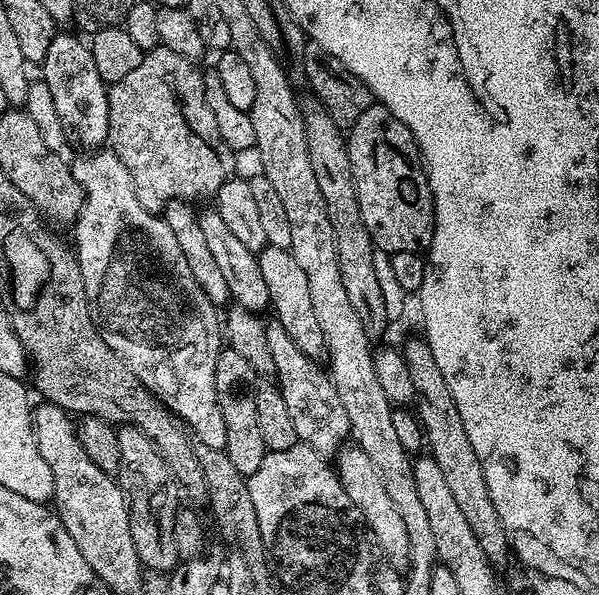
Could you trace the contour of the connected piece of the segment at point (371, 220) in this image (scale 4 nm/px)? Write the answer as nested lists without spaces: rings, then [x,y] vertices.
[[[371,104],[352,124],[346,138],[348,160],[352,164],[352,176],[356,196],[360,204],[360,216],[364,220],[364,228],[368,228],[368,236],[375,247],[387,255],[396,252],[416,252],[422,254],[429,250],[434,235],[434,197],[426,179],[426,171],[420,161],[418,145],[414,142],[412,132],[388,108],[381,104]]]

